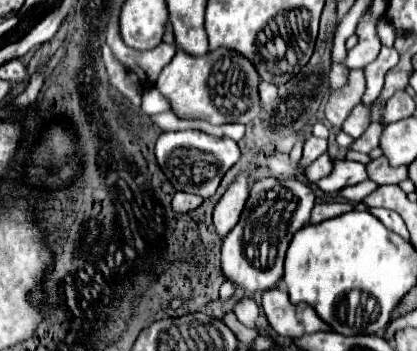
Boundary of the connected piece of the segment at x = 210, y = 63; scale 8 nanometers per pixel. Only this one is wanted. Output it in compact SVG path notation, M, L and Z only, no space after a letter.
M178 48L172 62L164 66L160 78L156 80L156 88L170 100L172 110L180 118L202 118L210 124L248 124L256 120L262 112L258 84L260 74L254 64L230 48L218 48L202 56L192 56Z

